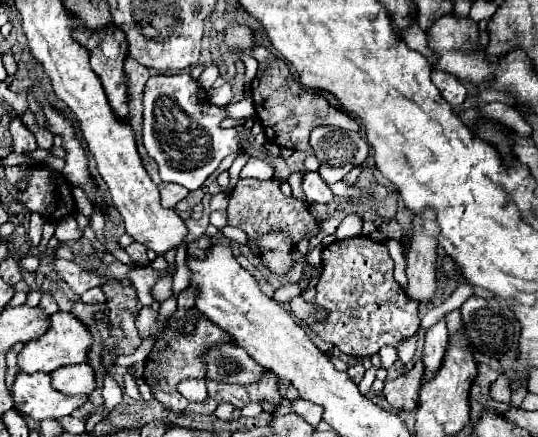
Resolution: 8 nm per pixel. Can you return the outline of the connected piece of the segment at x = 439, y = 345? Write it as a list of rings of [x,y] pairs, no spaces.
[[[440,316],[440,320],[426,330],[426,342],[424,342],[424,364],[426,364],[426,376],[424,380],[428,380],[442,362],[442,356],[446,352],[448,346],[448,328],[446,328],[446,316]]]

